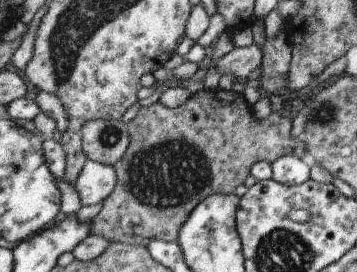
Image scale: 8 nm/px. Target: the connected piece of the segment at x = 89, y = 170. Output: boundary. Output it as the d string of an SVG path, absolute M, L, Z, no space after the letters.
M86 160L75 180L75 190L81 205L102 202L116 184L113 167Z

